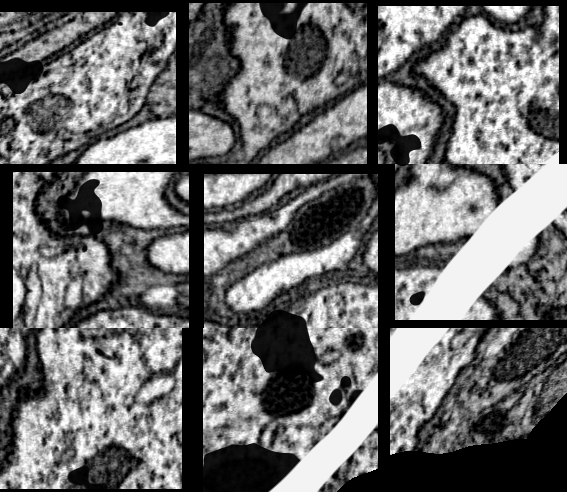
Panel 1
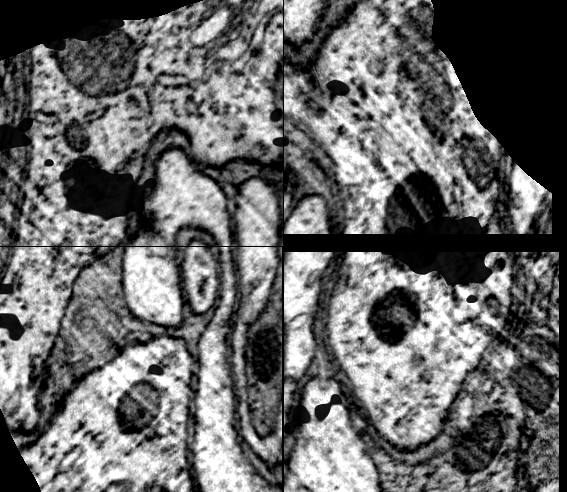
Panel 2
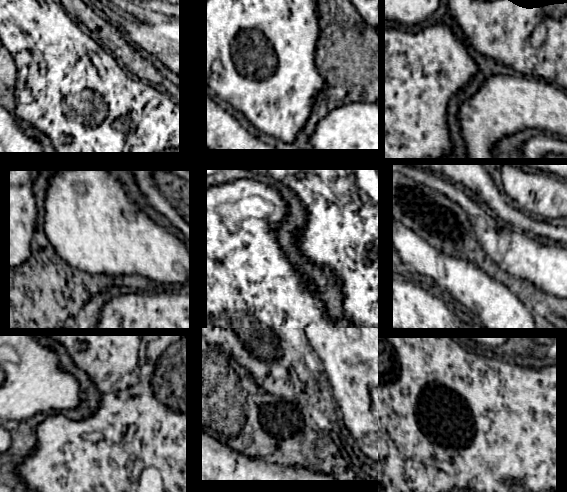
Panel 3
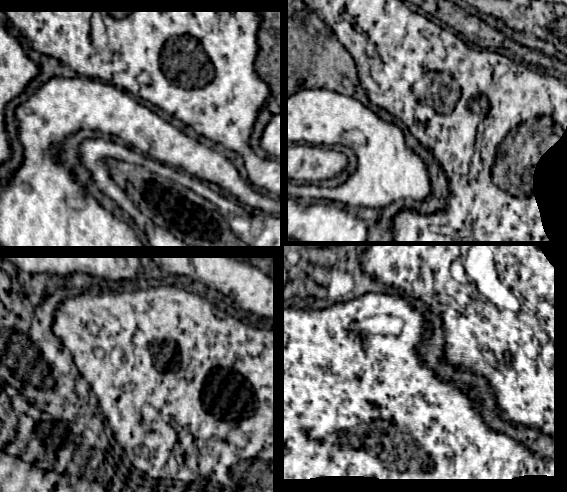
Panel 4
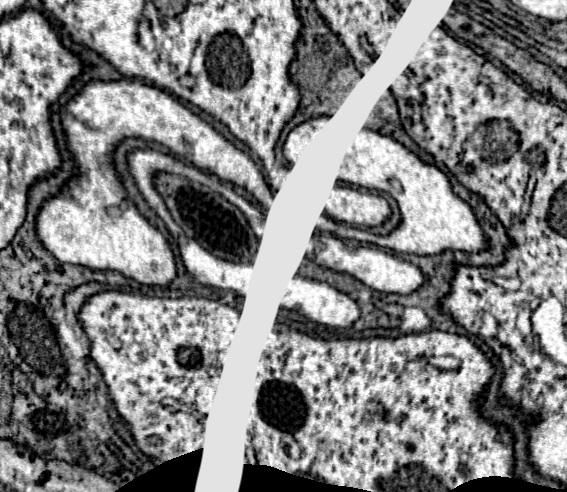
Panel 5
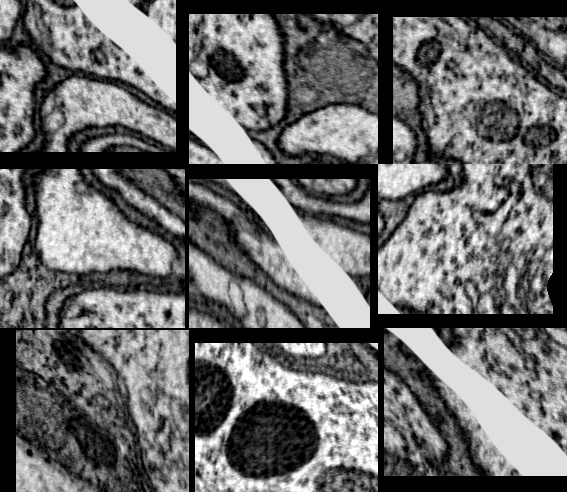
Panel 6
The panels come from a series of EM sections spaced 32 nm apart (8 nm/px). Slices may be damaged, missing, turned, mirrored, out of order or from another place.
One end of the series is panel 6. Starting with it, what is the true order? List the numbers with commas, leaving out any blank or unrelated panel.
6, 2, 3, 4, 5, 1

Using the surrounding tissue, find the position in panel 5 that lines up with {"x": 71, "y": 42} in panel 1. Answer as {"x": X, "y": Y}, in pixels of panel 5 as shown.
{"x": 500, "y": 59}

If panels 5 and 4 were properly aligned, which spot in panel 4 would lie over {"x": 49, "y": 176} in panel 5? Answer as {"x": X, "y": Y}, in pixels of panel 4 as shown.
{"x": 6, "y": 170}

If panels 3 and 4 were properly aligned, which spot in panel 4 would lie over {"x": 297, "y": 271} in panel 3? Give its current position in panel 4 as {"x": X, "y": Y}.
{"x": 436, "y": 384}

